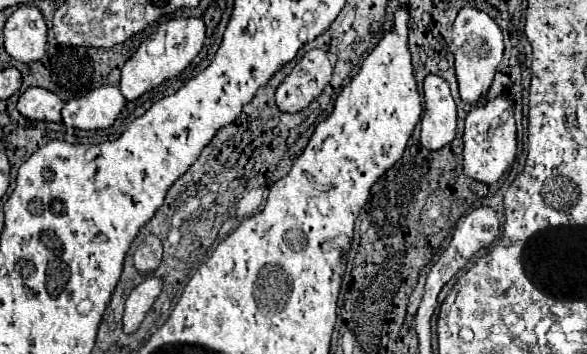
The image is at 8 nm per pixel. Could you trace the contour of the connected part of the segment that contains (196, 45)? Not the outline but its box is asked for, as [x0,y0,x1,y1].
[119,18,205,100]

